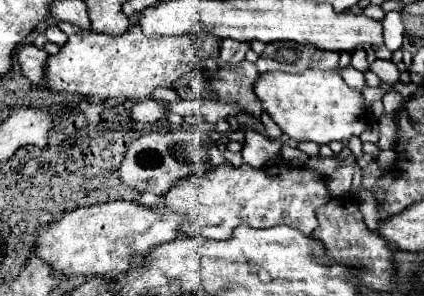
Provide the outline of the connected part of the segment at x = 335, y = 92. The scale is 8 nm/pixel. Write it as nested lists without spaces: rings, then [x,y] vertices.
[[[307,70],[303,74],[265,72],[257,78],[253,90],[263,104],[263,112],[273,118],[283,134],[297,142],[347,142],[351,136],[361,136],[365,130],[365,106],[361,92],[351,90],[343,82],[339,70]]]

